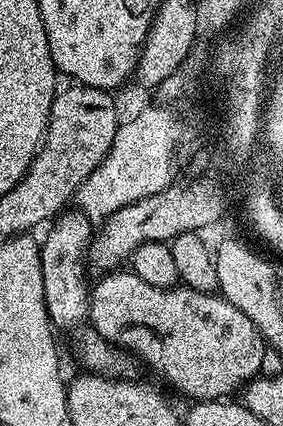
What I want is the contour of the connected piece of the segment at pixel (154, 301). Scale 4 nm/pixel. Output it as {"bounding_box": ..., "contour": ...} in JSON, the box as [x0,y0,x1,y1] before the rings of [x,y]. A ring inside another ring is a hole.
{"bounding_box":[88,271,264,401],"contour":[[[112,271],[93,284],[88,298],[88,317],[91,328],[98,331],[111,345],[119,345],[129,354],[161,373],[180,393],[192,401],[219,401],[239,394],[250,381],[261,376],[264,338],[256,325],[246,319],[234,303],[216,293],[203,293],[187,287],[150,287],[130,271]]]}

